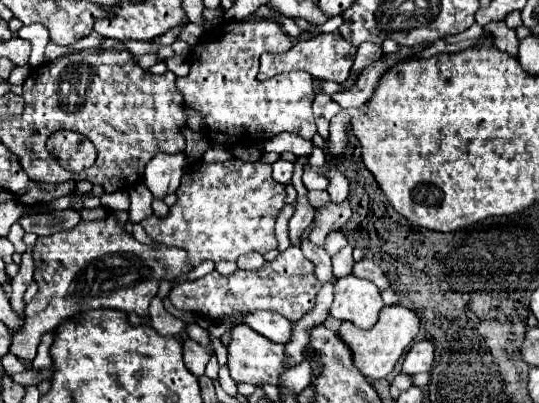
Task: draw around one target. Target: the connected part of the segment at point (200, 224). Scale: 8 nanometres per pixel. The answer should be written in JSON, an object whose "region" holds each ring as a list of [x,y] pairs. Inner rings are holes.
{"region":[[[239,160],[223,164],[189,162],[175,194],[177,204],[167,218],[149,216],[141,226],[155,242],[185,250],[189,264],[197,266],[203,260],[235,262],[241,254],[265,254],[277,248],[275,220],[285,206],[285,186],[273,182],[271,164],[245,164]]]}

